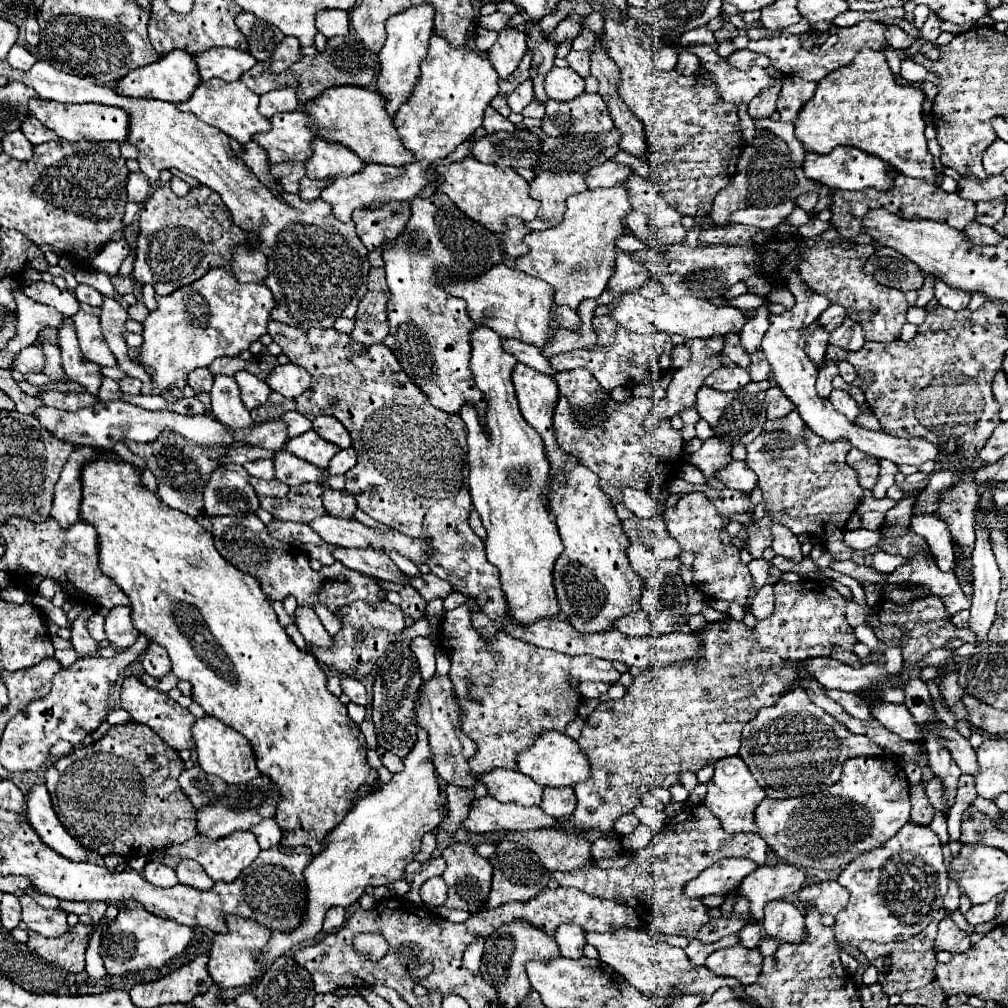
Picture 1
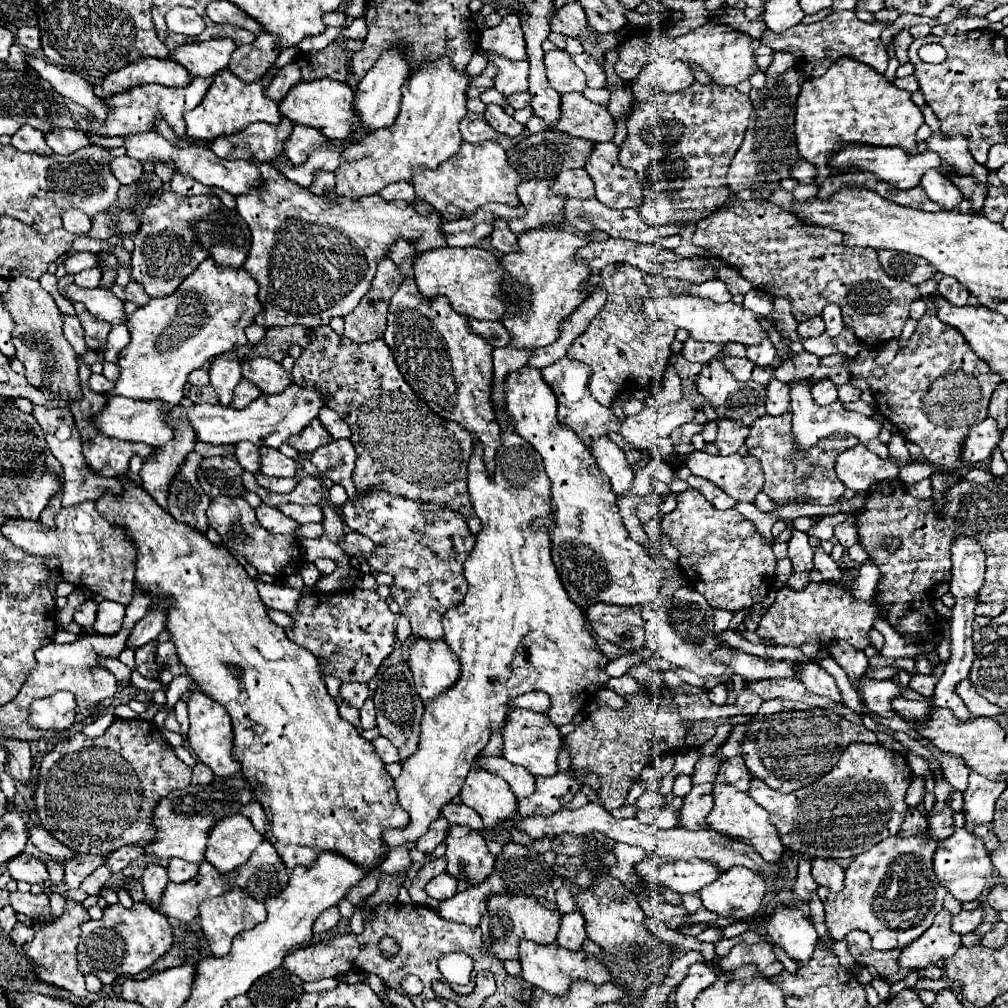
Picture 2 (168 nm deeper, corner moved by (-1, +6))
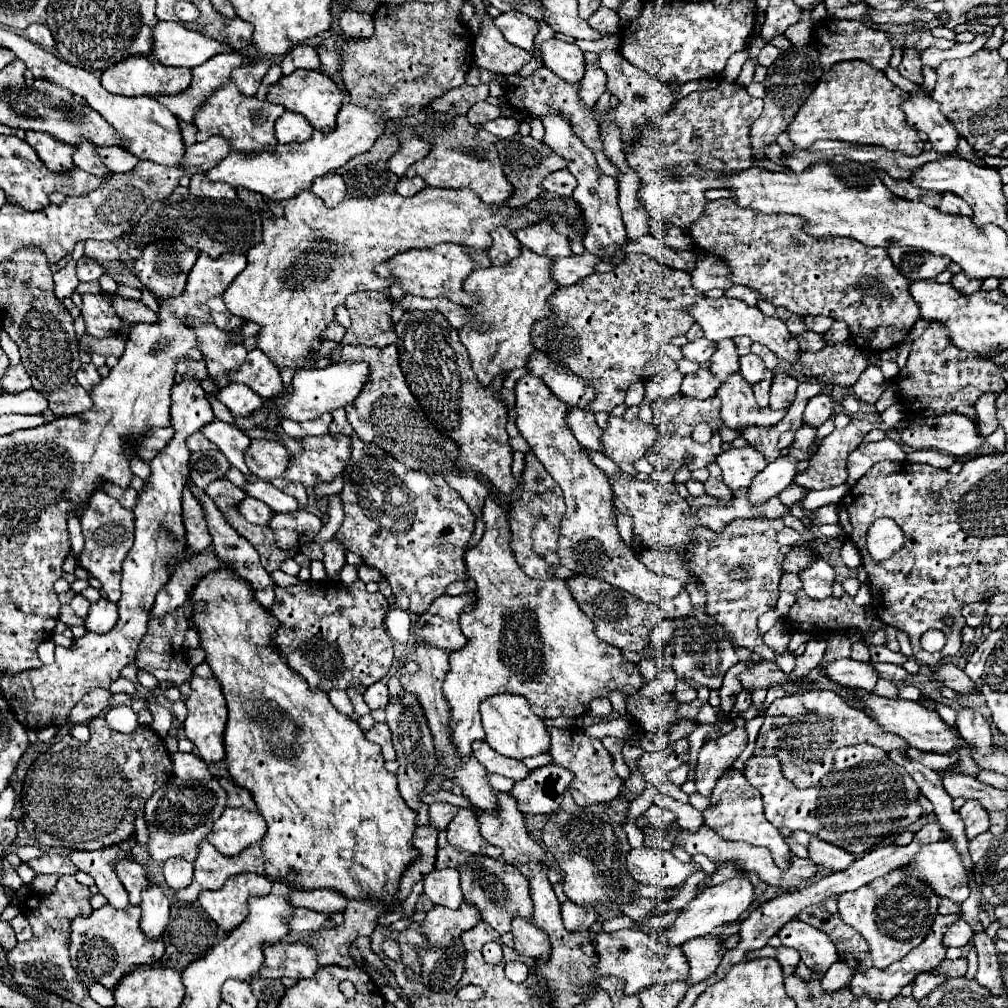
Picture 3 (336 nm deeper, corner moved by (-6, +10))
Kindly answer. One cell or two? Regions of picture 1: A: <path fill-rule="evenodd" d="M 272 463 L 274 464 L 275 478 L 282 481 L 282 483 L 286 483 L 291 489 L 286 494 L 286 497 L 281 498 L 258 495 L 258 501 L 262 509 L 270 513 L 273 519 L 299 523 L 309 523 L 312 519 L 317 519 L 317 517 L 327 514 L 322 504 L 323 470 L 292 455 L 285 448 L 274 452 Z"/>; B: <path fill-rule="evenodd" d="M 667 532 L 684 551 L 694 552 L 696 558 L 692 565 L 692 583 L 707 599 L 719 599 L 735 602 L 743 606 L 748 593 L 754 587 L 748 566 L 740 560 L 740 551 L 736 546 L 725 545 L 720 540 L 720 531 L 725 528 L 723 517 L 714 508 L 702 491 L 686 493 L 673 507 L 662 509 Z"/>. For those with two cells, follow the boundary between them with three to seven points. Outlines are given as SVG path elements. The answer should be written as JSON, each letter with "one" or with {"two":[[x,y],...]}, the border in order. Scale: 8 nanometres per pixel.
{"A":{"two":[[321,484],[304,483],[294,485],[291,488]]},"B":"one"}

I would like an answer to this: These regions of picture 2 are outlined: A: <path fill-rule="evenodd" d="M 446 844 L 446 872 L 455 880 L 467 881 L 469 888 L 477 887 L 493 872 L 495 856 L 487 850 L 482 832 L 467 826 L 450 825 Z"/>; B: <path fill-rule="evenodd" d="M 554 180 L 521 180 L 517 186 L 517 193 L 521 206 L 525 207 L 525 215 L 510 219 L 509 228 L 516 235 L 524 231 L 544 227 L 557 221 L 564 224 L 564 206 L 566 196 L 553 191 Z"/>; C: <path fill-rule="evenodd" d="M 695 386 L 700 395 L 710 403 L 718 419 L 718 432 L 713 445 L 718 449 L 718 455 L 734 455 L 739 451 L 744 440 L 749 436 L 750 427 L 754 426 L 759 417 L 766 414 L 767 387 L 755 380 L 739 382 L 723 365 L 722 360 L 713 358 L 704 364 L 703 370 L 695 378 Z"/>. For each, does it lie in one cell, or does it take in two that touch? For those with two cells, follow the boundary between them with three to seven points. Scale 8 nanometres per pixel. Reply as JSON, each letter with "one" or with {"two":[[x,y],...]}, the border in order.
{"A":"one","B":"one","C":{"two":[[718,418],[730,418],[749,427]]}}

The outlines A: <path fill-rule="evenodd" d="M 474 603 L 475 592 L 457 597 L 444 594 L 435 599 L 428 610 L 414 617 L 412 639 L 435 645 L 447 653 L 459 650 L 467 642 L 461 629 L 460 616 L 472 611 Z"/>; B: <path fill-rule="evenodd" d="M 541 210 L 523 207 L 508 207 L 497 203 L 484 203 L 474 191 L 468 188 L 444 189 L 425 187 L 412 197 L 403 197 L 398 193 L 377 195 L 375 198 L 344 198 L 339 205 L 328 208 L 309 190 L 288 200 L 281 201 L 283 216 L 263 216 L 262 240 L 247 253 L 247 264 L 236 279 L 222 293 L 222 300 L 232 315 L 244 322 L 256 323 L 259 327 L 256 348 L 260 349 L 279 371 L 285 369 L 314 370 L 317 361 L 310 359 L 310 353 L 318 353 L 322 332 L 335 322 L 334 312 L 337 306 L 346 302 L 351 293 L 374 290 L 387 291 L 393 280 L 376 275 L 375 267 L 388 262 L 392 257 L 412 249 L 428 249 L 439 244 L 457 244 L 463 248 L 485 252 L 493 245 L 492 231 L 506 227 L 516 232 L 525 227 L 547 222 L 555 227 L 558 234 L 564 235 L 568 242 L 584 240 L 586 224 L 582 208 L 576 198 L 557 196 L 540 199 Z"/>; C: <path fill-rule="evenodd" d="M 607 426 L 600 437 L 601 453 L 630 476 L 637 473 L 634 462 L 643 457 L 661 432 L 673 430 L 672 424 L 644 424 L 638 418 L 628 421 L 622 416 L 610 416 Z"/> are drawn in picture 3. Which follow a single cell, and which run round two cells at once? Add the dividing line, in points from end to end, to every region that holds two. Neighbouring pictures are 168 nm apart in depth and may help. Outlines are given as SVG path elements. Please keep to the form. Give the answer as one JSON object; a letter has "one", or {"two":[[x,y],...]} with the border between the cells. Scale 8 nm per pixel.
{"A":"one","B":"one","C":"one"}

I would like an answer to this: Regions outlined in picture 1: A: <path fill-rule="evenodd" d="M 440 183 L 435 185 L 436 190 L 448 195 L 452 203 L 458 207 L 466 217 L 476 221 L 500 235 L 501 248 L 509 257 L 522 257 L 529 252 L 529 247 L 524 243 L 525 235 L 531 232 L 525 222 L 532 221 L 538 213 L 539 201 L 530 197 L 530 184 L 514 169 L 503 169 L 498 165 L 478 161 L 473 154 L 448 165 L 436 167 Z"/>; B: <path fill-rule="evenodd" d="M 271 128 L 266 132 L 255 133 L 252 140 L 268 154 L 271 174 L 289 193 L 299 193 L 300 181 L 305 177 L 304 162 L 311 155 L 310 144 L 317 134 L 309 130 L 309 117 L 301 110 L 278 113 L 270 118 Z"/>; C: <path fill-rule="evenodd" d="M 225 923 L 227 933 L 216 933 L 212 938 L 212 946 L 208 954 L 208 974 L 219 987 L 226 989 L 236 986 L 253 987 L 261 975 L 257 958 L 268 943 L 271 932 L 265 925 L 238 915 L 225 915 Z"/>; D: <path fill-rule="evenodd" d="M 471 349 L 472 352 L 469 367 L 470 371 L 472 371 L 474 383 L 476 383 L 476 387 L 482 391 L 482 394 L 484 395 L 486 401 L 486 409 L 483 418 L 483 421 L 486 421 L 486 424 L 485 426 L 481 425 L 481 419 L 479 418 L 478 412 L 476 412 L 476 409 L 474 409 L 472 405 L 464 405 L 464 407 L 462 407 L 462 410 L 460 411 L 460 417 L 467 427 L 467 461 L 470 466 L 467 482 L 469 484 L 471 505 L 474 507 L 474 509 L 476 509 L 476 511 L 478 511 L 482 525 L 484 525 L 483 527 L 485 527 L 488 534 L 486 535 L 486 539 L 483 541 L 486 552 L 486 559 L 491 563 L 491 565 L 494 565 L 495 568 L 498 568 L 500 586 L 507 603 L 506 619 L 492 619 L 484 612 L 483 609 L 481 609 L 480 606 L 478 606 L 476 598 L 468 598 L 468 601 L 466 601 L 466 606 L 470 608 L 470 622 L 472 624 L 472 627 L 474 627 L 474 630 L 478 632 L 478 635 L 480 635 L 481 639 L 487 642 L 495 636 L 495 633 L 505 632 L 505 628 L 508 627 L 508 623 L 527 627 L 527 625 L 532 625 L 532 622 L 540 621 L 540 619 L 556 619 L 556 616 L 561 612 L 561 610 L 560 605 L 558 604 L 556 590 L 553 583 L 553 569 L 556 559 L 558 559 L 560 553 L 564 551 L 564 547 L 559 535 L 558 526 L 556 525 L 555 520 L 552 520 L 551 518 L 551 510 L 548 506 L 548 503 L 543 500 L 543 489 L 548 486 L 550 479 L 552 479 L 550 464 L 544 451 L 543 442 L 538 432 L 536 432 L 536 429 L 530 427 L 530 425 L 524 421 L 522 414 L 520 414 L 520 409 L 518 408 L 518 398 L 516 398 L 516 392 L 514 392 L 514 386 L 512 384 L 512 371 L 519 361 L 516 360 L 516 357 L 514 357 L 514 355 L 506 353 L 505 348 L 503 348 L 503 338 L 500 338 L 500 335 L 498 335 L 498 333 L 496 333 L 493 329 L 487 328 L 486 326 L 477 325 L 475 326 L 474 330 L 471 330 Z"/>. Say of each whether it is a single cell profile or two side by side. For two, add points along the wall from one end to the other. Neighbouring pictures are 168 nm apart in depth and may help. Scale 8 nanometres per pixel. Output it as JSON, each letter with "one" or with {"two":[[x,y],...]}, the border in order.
{"A":{"two":[[525,221],[515,216],[507,217],[504,220],[505,229],[500,235]]},"B":{"two":[[303,162],[293,160],[282,161],[271,166]]},"C":"one","D":"one"}

